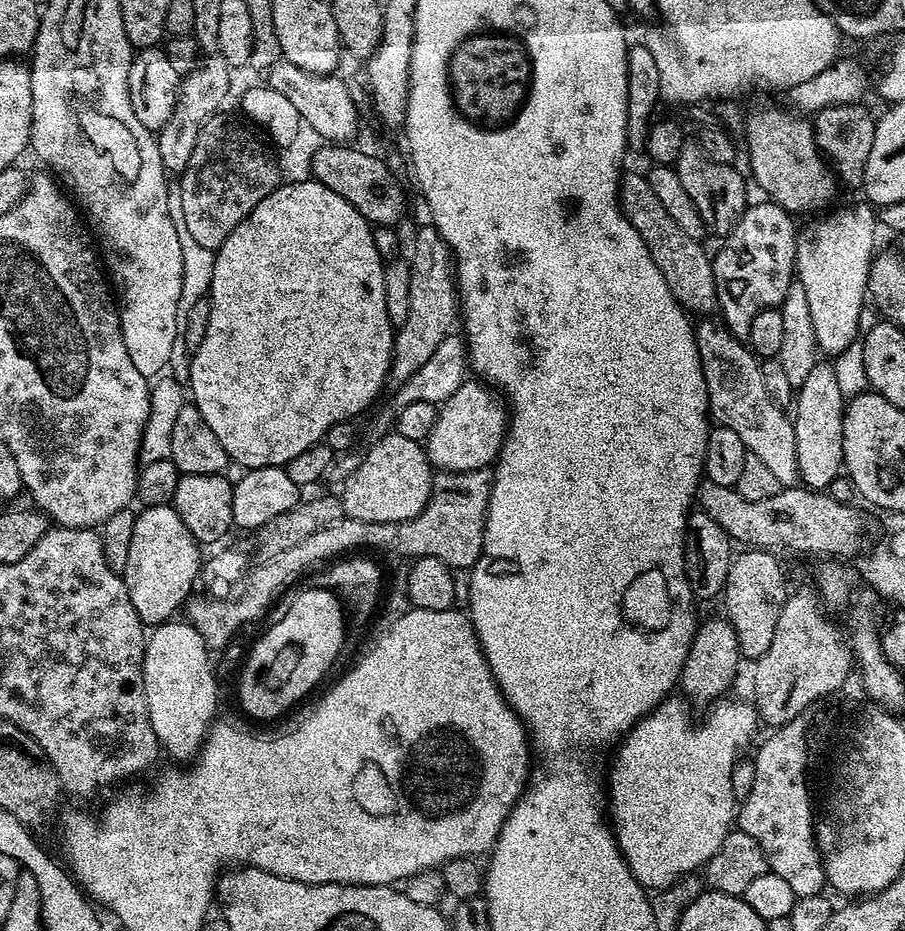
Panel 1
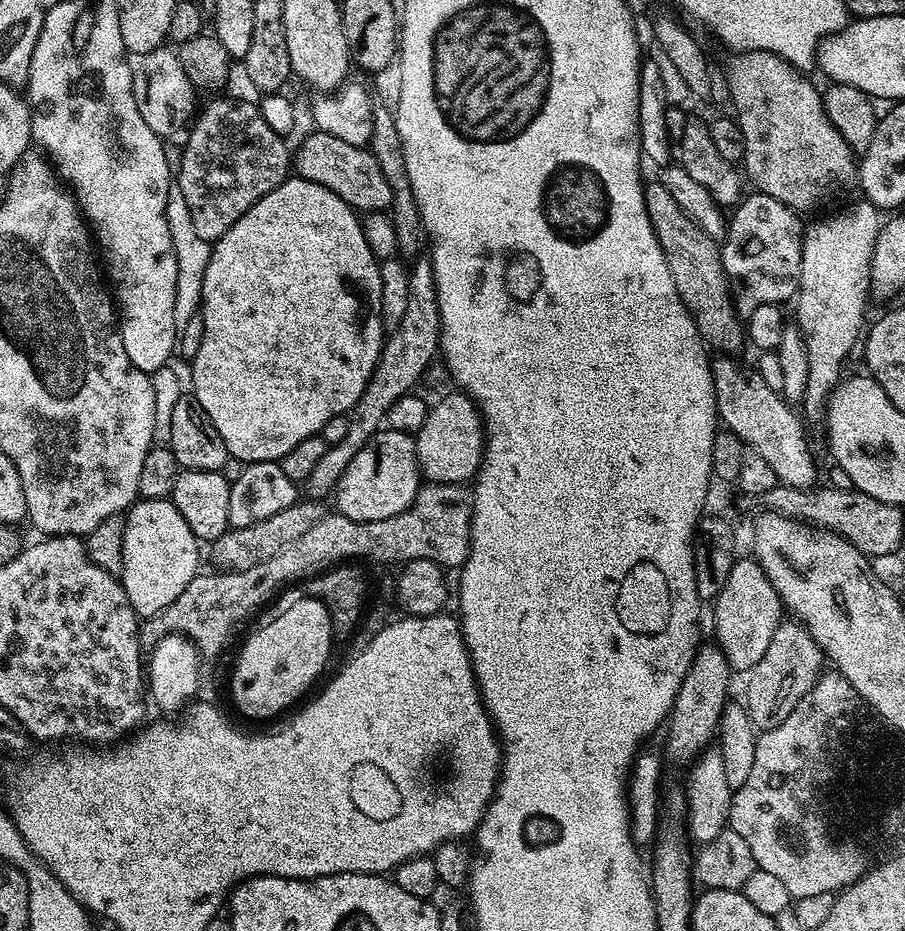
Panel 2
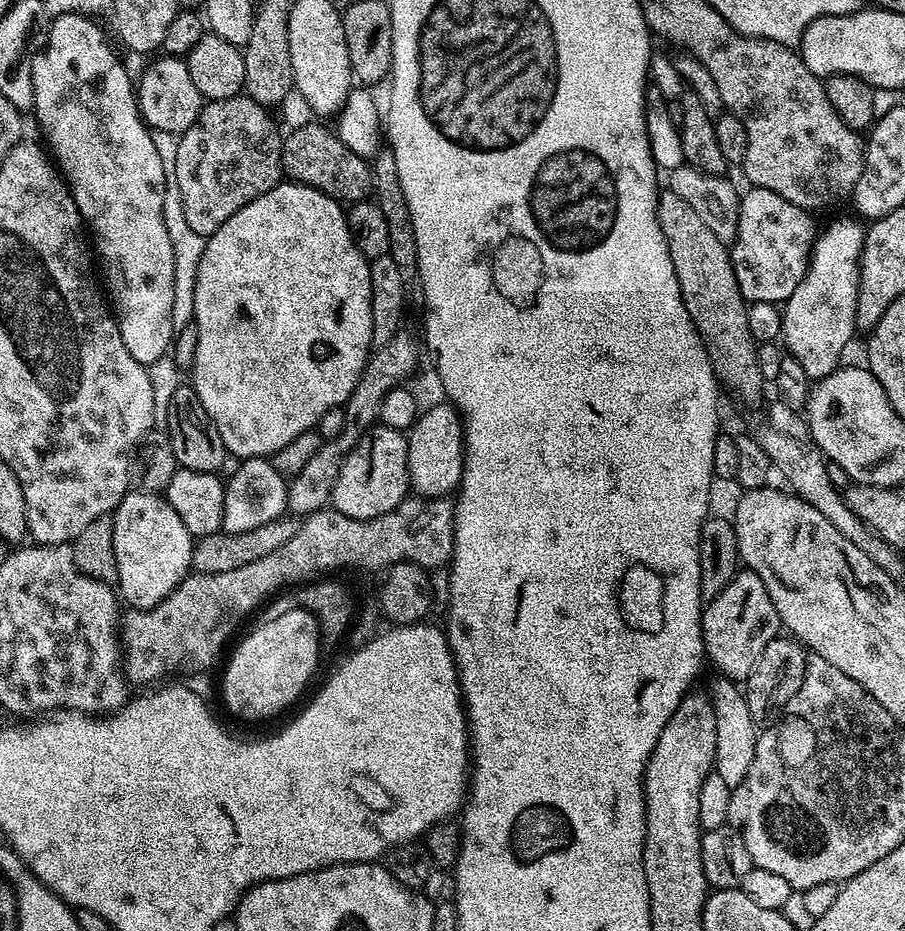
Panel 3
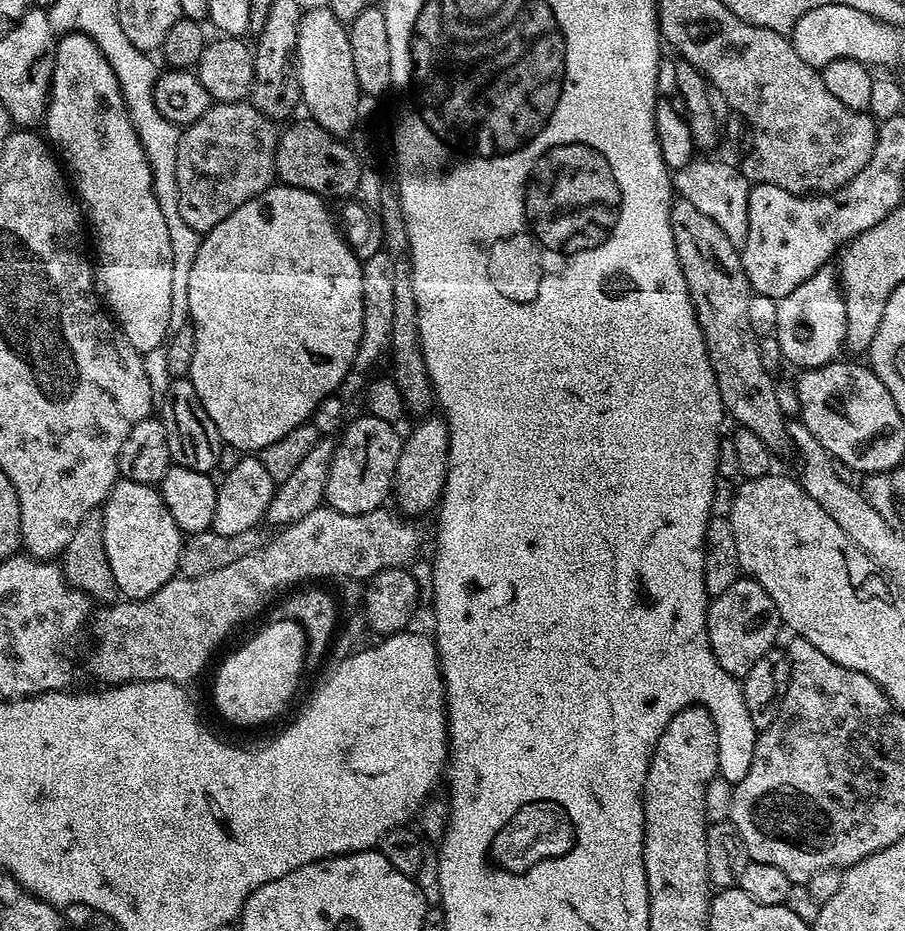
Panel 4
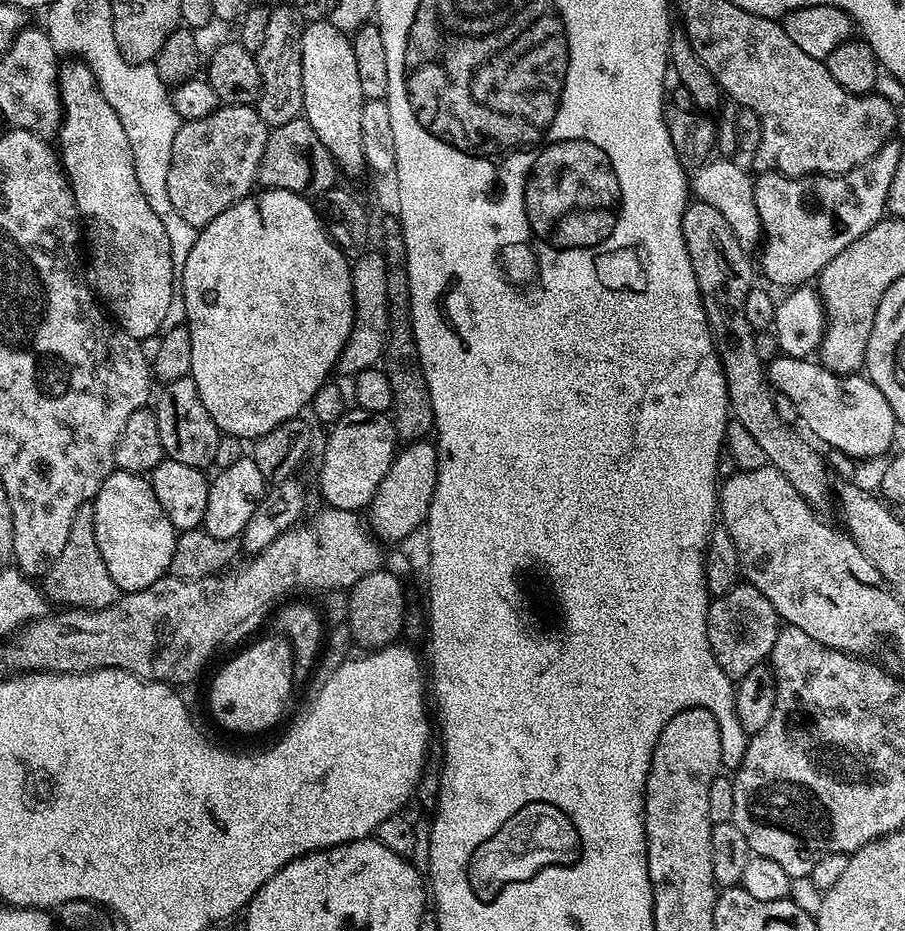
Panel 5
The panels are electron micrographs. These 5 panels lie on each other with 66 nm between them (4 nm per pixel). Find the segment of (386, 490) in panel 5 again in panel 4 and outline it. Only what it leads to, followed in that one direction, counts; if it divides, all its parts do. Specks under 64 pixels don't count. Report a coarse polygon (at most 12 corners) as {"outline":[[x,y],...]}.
{"outline":[[429,414],[403,441],[395,507],[408,518],[439,505],[448,423]]}

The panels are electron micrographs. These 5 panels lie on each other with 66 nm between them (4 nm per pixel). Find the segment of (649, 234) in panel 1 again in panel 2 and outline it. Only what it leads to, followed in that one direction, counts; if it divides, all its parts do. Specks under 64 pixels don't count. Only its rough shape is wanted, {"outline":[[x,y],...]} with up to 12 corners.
{"outline":[[644,184],[650,226],[709,349],[736,354],[746,328],[717,241]]}

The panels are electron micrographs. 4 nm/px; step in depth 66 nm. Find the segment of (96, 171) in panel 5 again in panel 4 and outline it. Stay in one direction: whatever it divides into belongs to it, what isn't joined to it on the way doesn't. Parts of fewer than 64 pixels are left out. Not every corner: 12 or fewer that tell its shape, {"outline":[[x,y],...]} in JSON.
{"outline":[[54,44],[42,125],[96,239],[96,294],[141,354],[174,250],[110,62]]}

